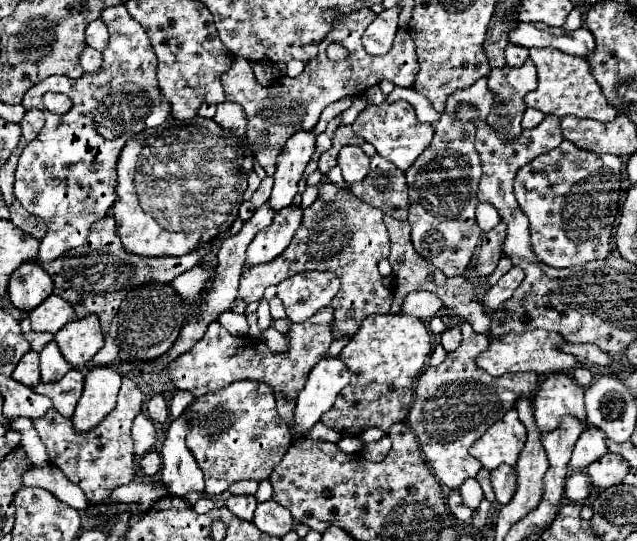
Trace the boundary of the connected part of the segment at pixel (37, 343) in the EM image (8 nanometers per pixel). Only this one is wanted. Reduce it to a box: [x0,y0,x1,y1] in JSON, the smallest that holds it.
[21,319,53,353]

